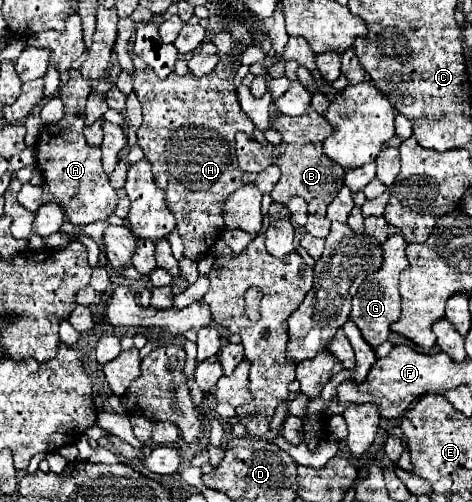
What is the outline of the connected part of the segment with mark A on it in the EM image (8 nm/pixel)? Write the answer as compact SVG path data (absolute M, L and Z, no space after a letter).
M69 71L69 81L61 83L59 99L63 101L65 115L61 121L45 125L35 143L37 169L41 171L45 185L57 205L65 211L65 217L73 225L89 225L95 221L107 221L117 205L117 193L109 183L109 177L101 169L101 149L89 145L83 135L85 127L85 103L91 93L91 81L85 81L79 71Z

